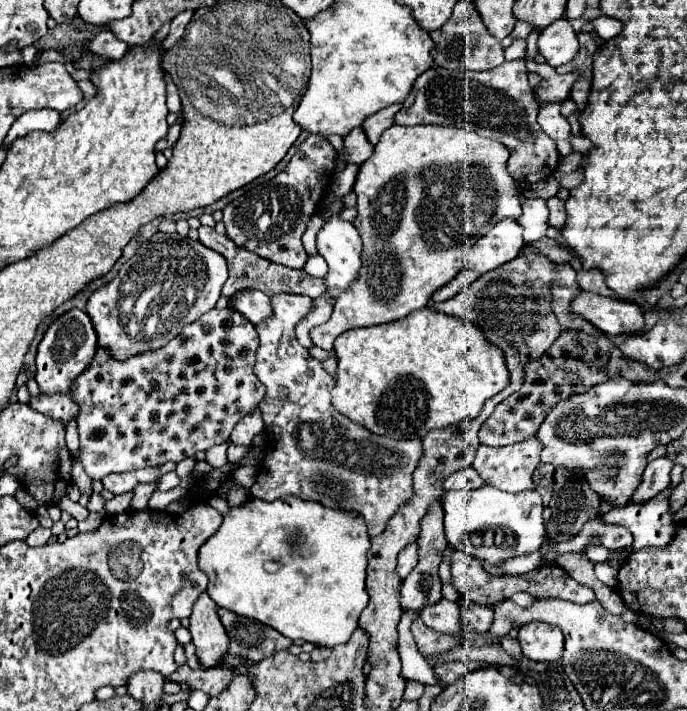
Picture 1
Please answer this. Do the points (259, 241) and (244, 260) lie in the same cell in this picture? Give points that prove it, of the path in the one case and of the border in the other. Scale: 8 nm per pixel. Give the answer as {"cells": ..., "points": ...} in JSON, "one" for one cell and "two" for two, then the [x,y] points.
{"cells":"two","points":[[227,234],[227,237],[235,245],[247,249],[247,251],[259,255],[259,257],[264,257],[267,261],[291,267],[291,269],[304,269]]}

